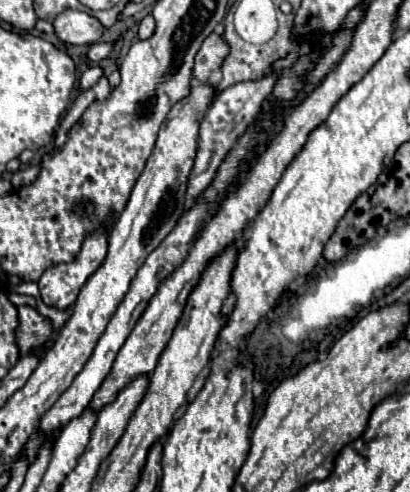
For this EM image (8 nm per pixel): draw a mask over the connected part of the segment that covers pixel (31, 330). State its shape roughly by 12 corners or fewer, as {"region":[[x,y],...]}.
{"region":[[31,306],[19,308],[21,354],[53,336],[51,322]]}

